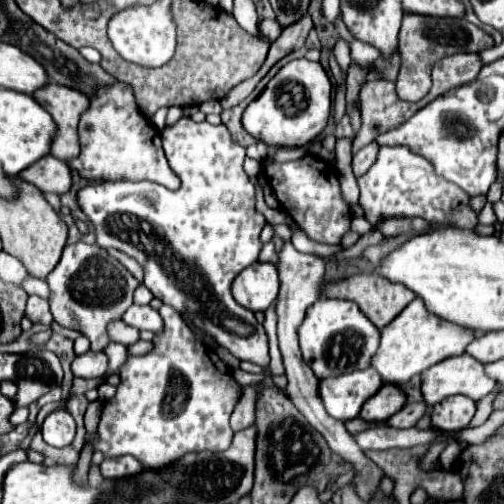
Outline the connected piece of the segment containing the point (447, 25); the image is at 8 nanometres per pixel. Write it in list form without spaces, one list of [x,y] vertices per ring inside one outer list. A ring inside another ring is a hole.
[[[410,14],[402,20],[398,40],[402,52],[402,68],[396,78],[396,92],[401,100],[408,102],[417,102],[430,90],[430,68],[436,60],[456,52],[480,52],[494,46],[490,34],[464,18],[432,18],[416,14]]]

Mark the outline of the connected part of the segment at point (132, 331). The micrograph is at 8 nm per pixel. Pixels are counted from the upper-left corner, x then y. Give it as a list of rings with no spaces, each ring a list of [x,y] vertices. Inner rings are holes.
[[[116,320],[116,322],[110,322],[108,326],[108,332],[110,332],[110,340],[112,342],[122,342],[126,346],[134,344],[140,340],[140,332],[128,324],[124,324],[122,320]]]

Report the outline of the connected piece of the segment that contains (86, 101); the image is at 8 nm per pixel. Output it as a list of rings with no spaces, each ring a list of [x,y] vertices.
[[[56,84],[40,88],[34,98],[50,112],[58,126],[52,156],[62,162],[74,160],[74,156],[80,154],[78,122],[82,112],[90,108],[90,98],[86,98],[86,94],[78,94],[78,90],[70,90],[66,86]]]

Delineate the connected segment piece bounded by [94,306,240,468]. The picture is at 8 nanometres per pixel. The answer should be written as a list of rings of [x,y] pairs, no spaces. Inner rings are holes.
[[[162,306],[160,316],[164,320],[164,332],[156,334],[154,350],[144,356],[130,356],[120,368],[118,394],[104,402],[94,450],[102,450],[104,456],[132,454],[144,468],[162,468],[174,462],[186,452],[222,452],[232,442],[232,428],[228,424],[234,404],[238,400],[240,386],[236,384],[232,370],[220,360],[220,356],[200,342],[194,342],[194,334],[184,318],[170,306]]]

